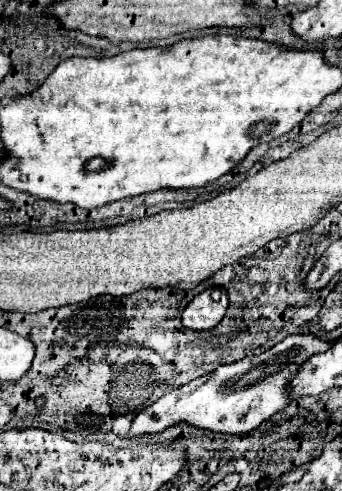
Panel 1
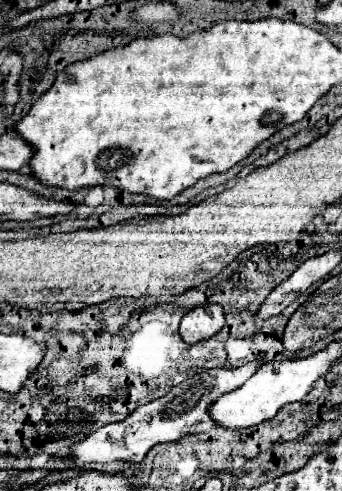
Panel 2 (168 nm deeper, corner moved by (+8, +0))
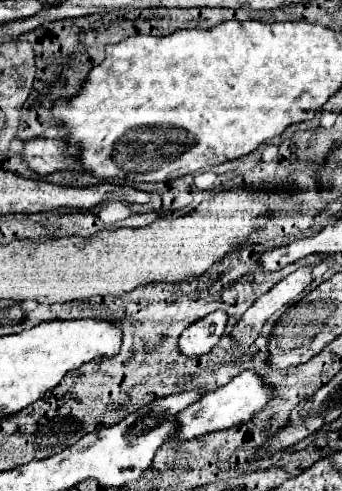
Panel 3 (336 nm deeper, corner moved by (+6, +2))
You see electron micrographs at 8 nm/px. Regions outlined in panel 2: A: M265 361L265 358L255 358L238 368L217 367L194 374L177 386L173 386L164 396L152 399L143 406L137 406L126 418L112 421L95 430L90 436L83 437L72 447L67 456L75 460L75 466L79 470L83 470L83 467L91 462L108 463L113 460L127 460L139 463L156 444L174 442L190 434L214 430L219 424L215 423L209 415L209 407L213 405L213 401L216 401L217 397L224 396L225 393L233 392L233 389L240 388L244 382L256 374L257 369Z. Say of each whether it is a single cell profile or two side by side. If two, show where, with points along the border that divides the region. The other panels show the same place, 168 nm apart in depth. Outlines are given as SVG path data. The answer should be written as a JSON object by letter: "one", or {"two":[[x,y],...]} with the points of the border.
{"A":"one"}

